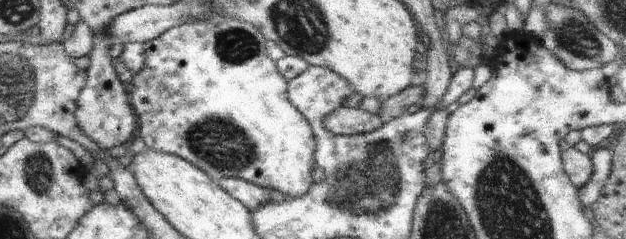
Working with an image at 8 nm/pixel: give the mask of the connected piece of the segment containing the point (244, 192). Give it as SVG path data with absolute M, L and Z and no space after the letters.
M236 177L220 179L218 184L228 192L230 196L242 201L242 204L244 204L249 211L254 210L260 203L270 199L274 199L275 201L286 199L285 195L277 190L259 187L257 184Z

